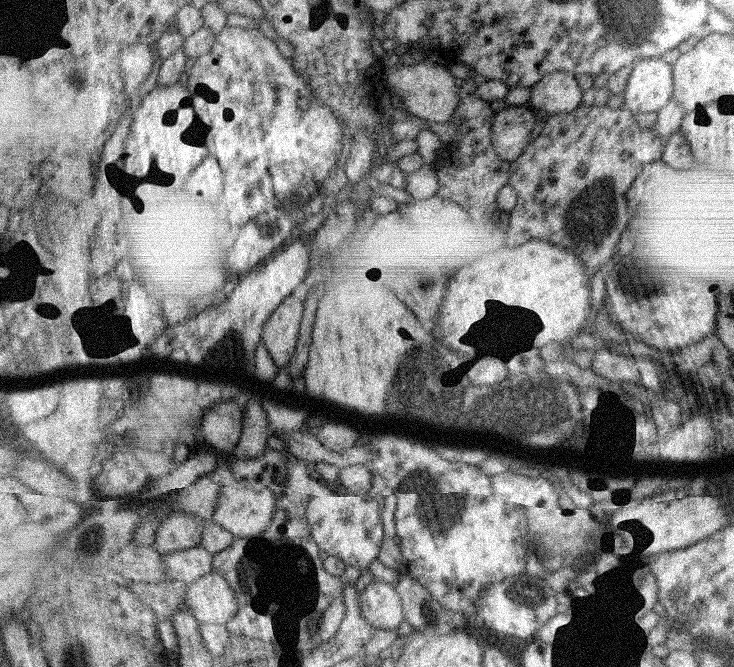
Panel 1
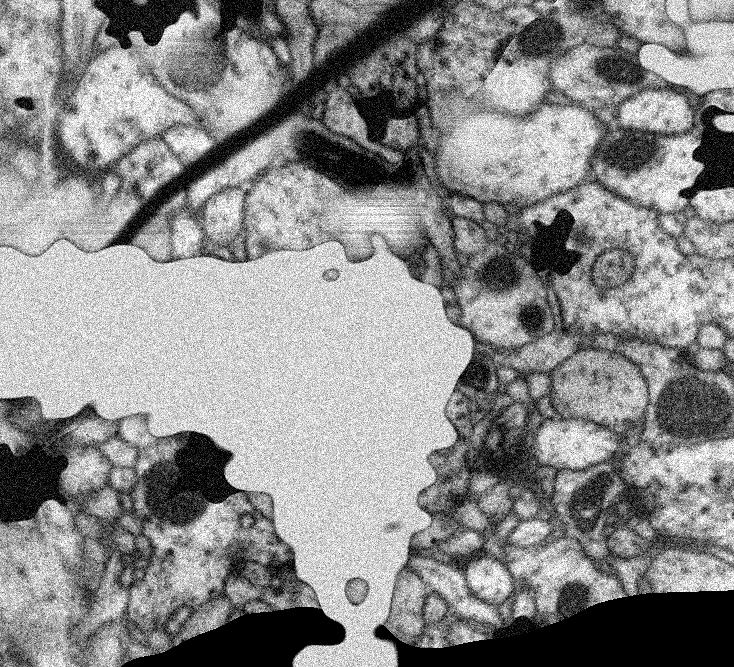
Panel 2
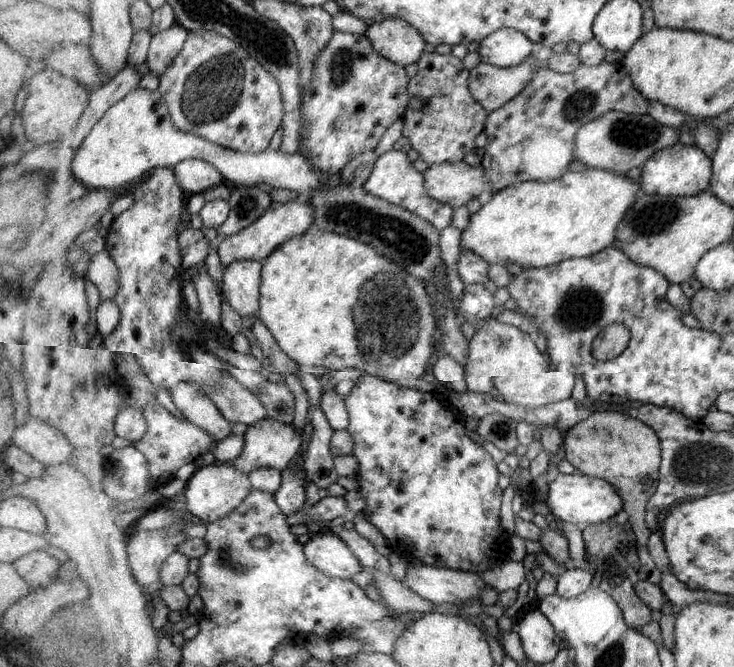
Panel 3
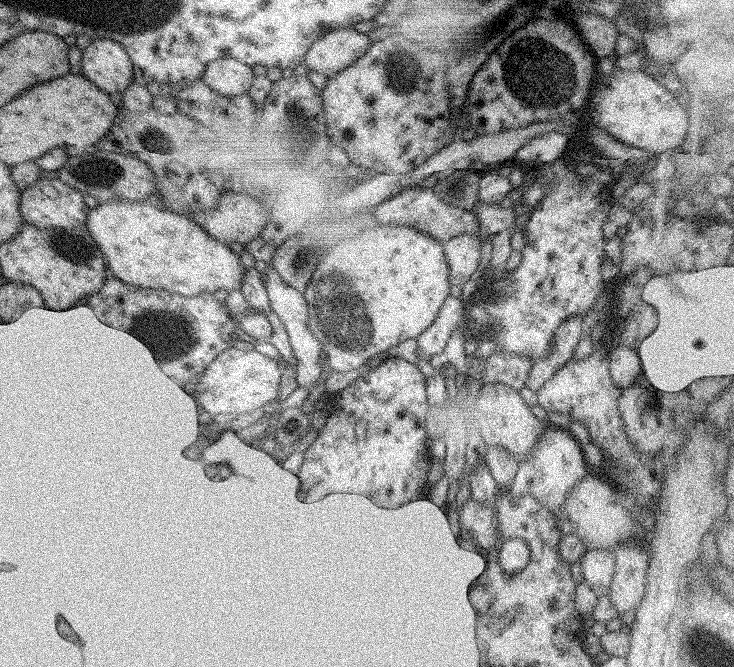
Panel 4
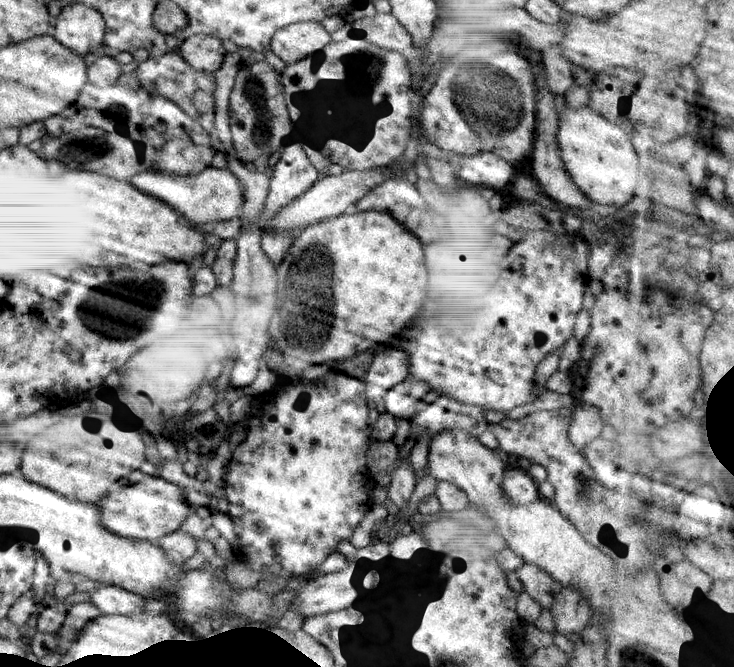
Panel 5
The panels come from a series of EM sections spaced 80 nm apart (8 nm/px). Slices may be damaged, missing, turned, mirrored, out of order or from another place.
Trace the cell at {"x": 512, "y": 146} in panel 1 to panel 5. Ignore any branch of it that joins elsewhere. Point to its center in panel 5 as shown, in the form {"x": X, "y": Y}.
{"x": 169, "y": 77}

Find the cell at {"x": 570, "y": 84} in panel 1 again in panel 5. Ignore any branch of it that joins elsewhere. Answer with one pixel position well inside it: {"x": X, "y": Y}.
{"x": 202, "y": 53}

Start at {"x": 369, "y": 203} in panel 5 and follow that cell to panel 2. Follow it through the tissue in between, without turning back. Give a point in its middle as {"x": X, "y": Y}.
{"x": 242, "y": 161}

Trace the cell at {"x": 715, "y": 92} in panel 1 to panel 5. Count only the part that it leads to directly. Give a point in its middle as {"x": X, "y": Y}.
{"x": 3, "y": 17}

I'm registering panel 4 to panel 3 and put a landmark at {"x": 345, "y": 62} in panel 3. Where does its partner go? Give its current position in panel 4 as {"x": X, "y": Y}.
{"x": 393, "y": 68}

